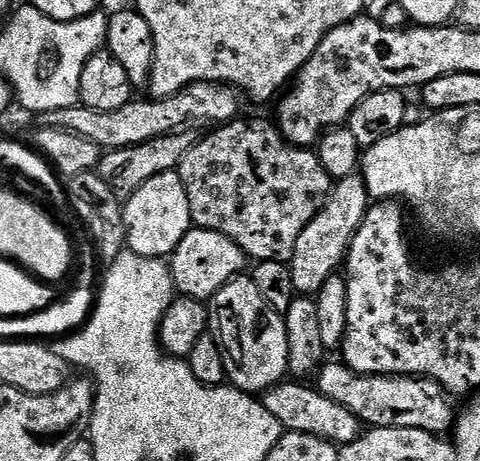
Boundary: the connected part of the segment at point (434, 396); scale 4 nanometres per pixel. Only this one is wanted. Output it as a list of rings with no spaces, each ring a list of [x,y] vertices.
[[[342,362],[325,363],[317,371],[317,376],[318,391],[350,408],[367,427],[414,428],[440,436],[442,432],[449,433],[455,425],[455,409],[452,410],[445,391],[432,379],[417,375],[358,374]]]

